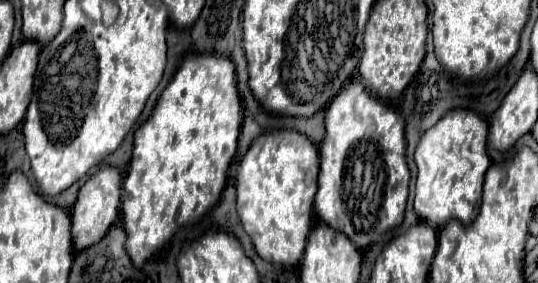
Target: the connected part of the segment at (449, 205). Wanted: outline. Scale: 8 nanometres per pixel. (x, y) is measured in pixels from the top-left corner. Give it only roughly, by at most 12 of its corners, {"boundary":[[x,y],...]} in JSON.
{"boundary":[[451,110],[415,152],[415,212],[477,218],[487,122]]}

